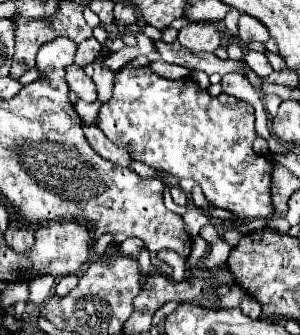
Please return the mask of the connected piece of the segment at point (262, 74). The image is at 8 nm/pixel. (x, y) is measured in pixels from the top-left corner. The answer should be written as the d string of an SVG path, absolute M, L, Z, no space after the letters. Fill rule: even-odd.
M247 52L243 60L245 60L245 64L247 64L259 78L267 78L267 76L273 72L273 68L271 68L271 64L269 64L269 60L265 58L263 52Z

